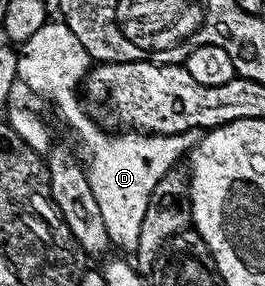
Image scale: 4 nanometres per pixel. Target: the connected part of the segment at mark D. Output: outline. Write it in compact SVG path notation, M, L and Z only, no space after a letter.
M49 20L45 26L27 39L18 47L16 56L18 58L16 79L22 82L39 96L43 96L59 108L64 120L73 128L74 132L83 140L84 144L92 151L91 160L87 162L90 186L93 189L93 196L97 200L97 206L104 215L105 228L109 231L111 243L127 251L134 253L140 242L140 232L142 219L151 201L153 190L156 189L157 182L172 171L181 156L189 154L192 149L201 144L207 130L203 127L190 127L189 130L181 134L157 135L155 133L144 133L138 130L125 130L119 136L102 136L98 126L86 116L79 103L77 103L77 86L82 85L86 75L90 72L93 61L87 54L84 46L78 41L77 36L69 30L69 26L62 20Z

